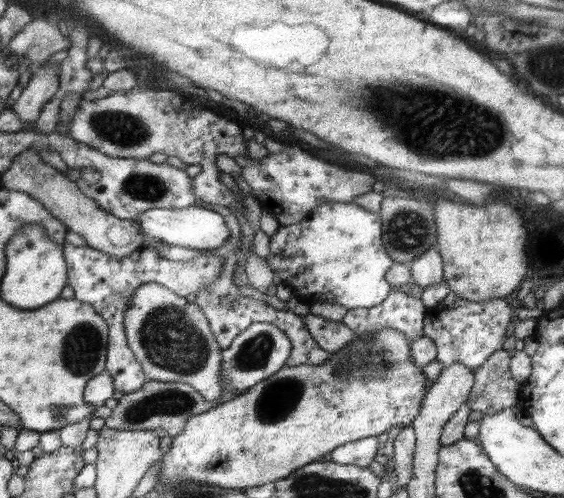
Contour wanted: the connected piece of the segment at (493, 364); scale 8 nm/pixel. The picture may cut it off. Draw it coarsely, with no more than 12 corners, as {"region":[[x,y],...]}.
{"region":[[498,349],[474,373],[470,410],[519,406],[522,386]]}

